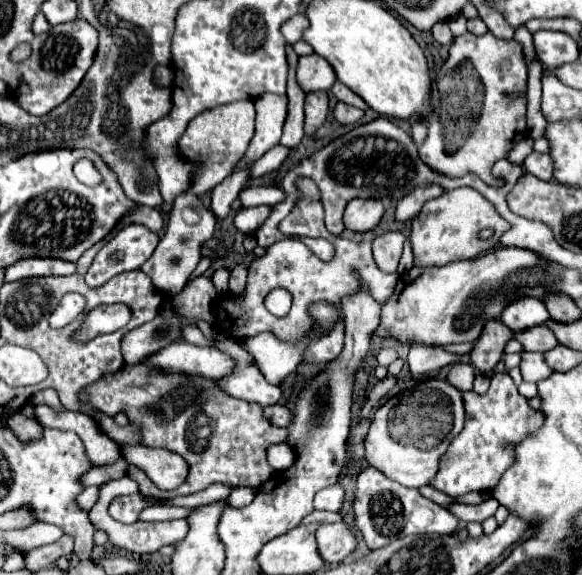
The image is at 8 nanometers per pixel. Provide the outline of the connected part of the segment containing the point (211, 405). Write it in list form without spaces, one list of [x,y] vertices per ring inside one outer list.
[[[145,363],[123,367],[117,375],[105,375],[87,387],[85,397],[87,403],[109,417],[127,411],[129,421],[143,427],[143,445],[175,451],[189,463],[189,479],[173,491],[161,491],[139,467],[129,467],[129,477],[139,483],[139,491],[157,499],[197,493],[213,483],[257,489],[271,479],[275,471],[267,463],[267,447],[283,443],[289,437],[287,429],[275,427],[263,417],[263,407],[259,407],[259,403],[247,403],[227,395],[215,379],[203,375],[163,373]]]

